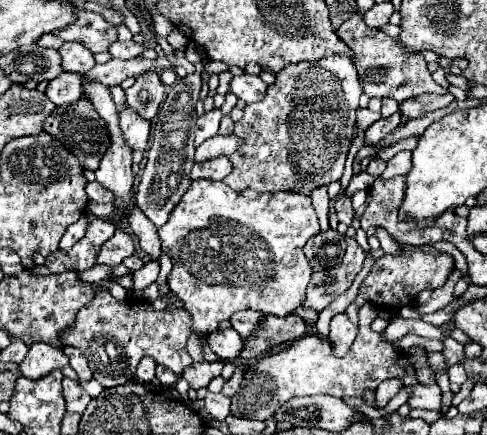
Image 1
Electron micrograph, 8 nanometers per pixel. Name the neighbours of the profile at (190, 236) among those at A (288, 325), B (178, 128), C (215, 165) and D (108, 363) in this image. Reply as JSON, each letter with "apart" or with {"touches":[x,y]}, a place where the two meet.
{"A":{"touches":[278,315]},"B":{"touches":[176,205]},"C":{"touches":[208,179]},"D":{"touches":[191,319]}}

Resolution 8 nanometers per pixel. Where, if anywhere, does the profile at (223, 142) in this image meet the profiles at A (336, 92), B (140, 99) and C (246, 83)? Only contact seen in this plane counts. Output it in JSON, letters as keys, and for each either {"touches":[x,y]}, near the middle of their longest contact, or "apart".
{"A":{"touches":[240,145]},"B":"apart","C":"apart"}

